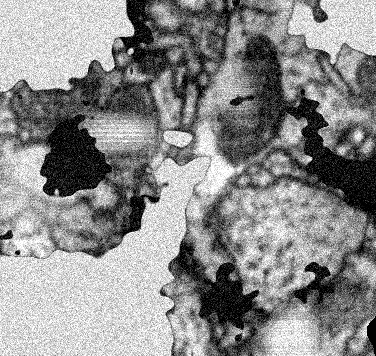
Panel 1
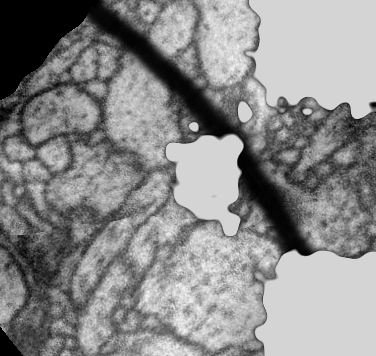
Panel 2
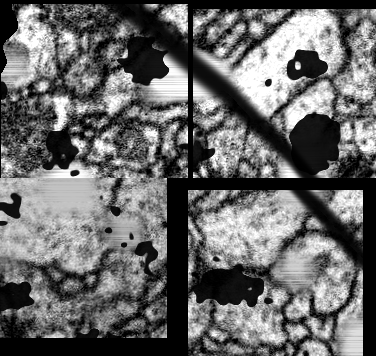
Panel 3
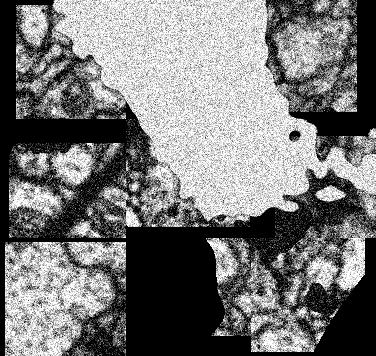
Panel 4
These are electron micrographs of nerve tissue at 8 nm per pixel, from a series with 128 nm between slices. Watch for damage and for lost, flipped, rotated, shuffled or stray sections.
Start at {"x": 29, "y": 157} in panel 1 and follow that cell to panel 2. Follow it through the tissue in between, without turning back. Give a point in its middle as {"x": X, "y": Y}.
{"x": 136, "y": 118}

